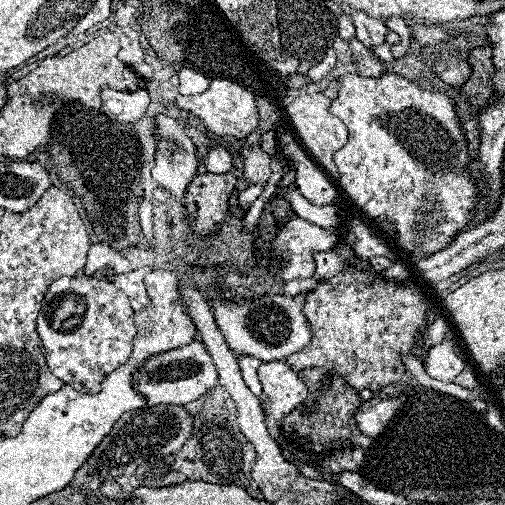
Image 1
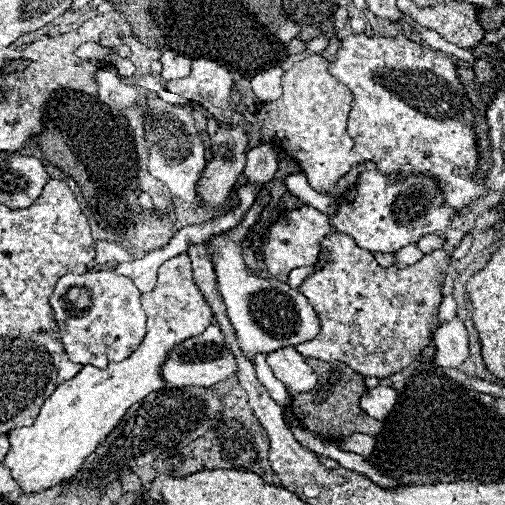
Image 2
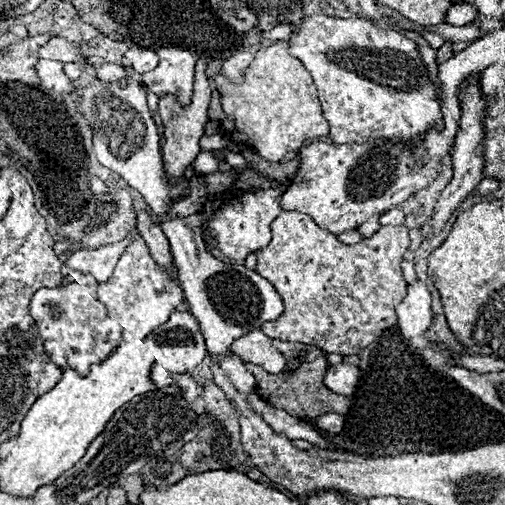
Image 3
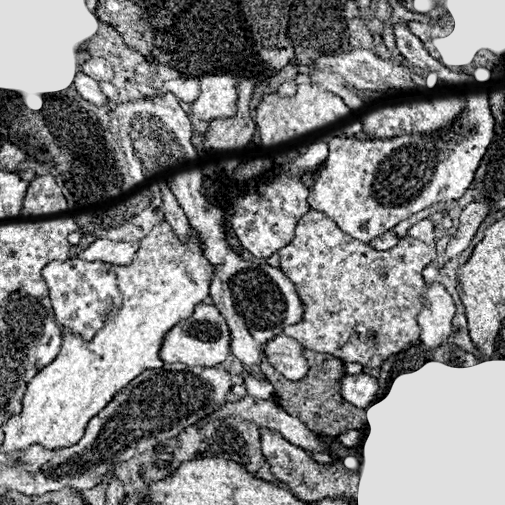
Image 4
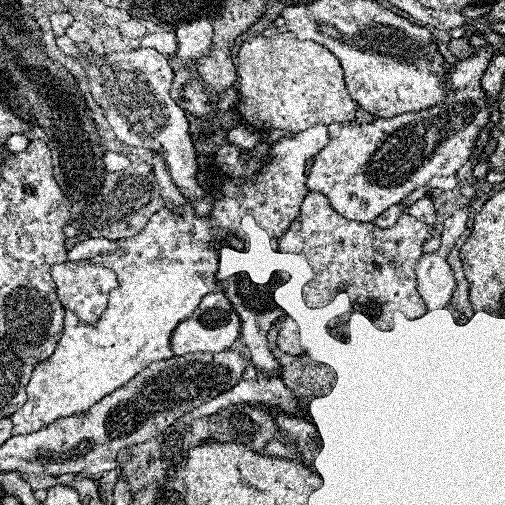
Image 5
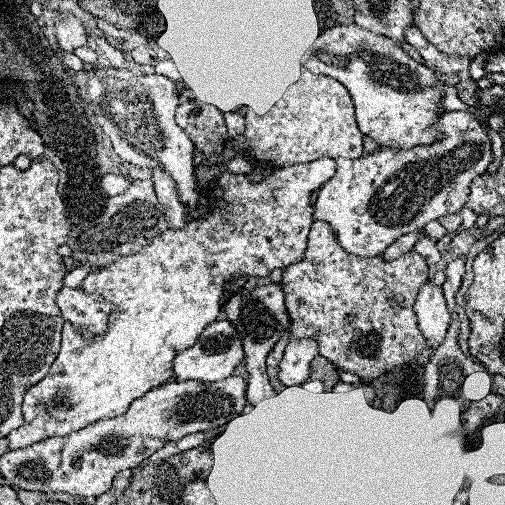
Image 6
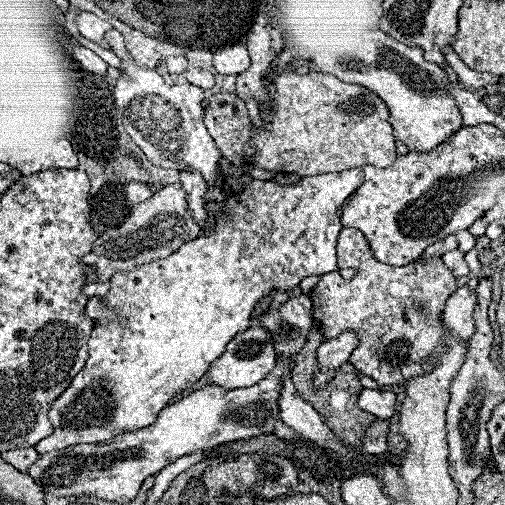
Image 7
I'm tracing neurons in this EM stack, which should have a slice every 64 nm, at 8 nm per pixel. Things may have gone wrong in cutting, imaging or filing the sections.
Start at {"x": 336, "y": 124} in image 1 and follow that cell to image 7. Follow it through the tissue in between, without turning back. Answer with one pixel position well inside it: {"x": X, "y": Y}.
{"x": 318, "y": 126}

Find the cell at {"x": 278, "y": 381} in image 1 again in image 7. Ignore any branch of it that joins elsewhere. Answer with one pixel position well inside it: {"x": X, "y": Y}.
{"x": 332, "y": 354}

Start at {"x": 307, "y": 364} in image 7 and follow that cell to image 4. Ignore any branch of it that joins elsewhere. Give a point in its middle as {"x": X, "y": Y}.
{"x": 316, "y": 400}

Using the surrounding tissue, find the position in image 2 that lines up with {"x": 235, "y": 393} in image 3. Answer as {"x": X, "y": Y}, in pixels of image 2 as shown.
{"x": 267, "y": 410}

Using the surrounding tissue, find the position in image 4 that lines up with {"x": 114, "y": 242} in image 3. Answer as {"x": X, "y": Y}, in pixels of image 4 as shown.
{"x": 139, "y": 231}

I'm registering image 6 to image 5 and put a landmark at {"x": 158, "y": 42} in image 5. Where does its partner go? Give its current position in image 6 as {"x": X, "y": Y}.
{"x": 170, "y": 68}

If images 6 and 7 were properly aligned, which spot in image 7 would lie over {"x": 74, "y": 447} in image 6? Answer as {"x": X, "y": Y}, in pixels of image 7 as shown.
{"x": 103, "y": 454}

